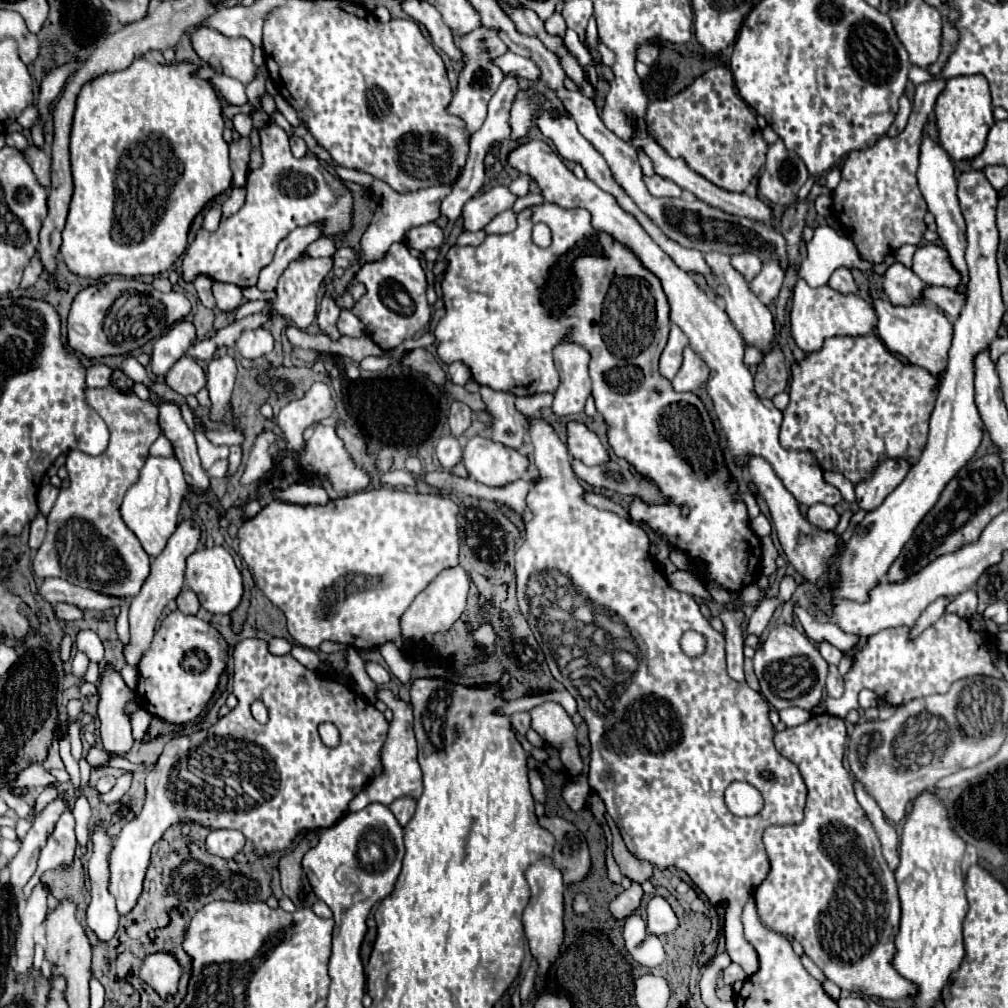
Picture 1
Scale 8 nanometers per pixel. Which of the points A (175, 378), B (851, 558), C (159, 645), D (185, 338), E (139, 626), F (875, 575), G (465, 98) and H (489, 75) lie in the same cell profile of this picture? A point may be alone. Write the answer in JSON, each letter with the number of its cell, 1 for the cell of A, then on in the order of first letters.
{"A":1,"B":2,"C":3,"D":4,"E":5,"F":2,"G":6,"H":6}

